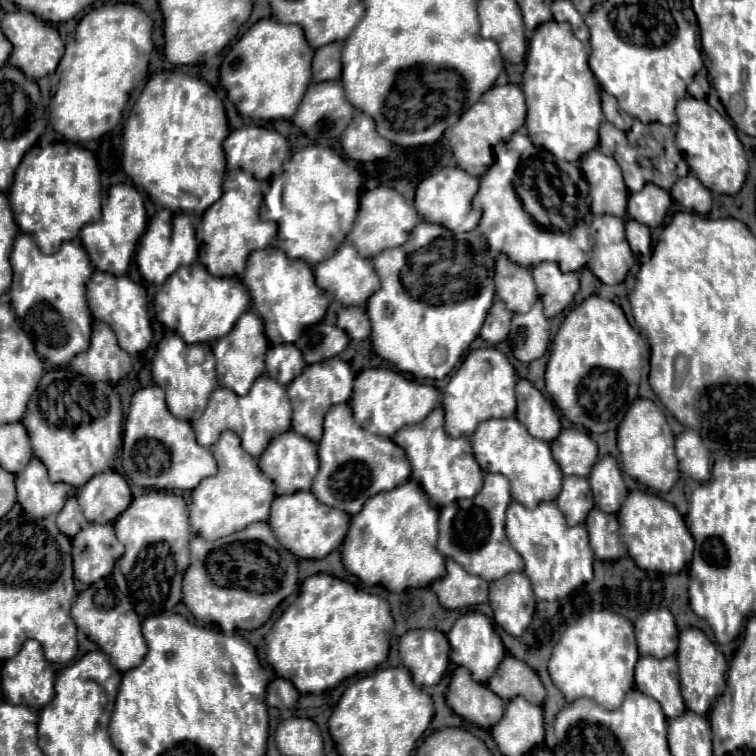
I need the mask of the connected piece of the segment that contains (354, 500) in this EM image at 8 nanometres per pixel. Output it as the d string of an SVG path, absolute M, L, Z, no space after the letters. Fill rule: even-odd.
M348 403L330 407L324 417L324 435L318 443L320 471L314 479L312 493L318 501L356 515L364 501L380 491L390 491L410 479L410 463L406 453L390 439L376 437L354 423Z

